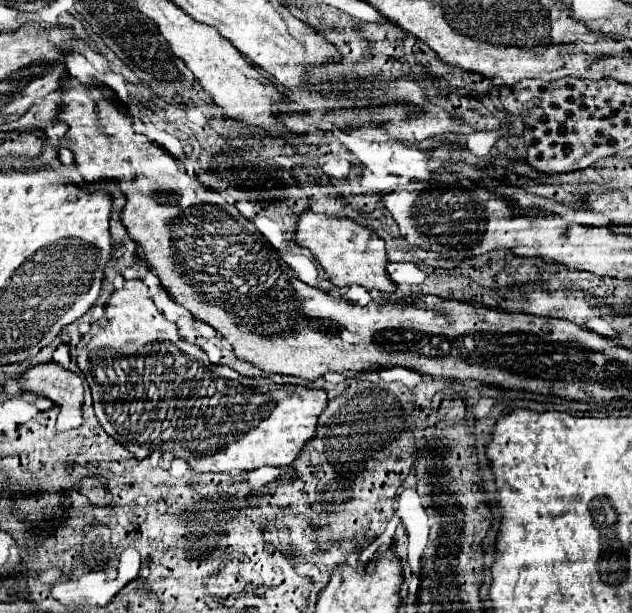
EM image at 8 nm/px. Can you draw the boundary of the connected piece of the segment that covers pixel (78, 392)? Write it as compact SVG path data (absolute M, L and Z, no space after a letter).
M48 362L30 368L16 382L22 390L42 394L60 406L60 424L56 426L58 430L70 430L82 424L84 386L78 374Z

